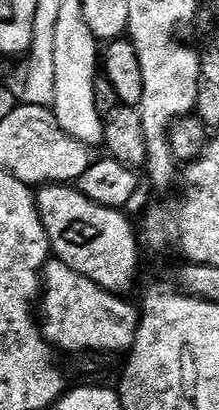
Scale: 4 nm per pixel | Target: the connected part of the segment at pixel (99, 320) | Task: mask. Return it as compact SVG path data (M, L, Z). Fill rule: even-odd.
M50 259L49 263L45 265L45 271L43 273L43 295L39 300L39 327L42 336L49 341L50 345L52 345L54 349L60 350L60 348L62 348L65 352L85 352L81 354L93 354L89 352L122 352L122 354L125 354L132 349L133 339L137 337L138 323L138 309L136 307L132 308L132 306L125 301L125 298L122 298L118 293L109 292L106 288L100 288L98 284L91 282L91 278L83 278L83 274L71 270L59 259Z

